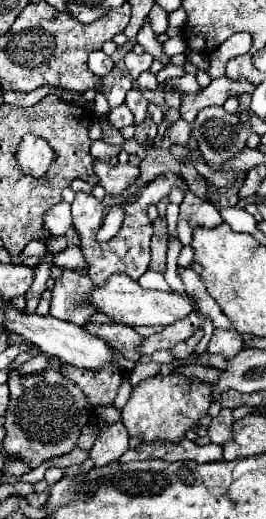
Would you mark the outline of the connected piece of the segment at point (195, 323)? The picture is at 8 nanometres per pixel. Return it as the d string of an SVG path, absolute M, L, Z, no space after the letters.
M189 313L189 317L173 323L173 325L167 325L161 333L155 333L155 335L149 335L145 337L143 345L137 349L139 355L151 355L159 349L171 349L173 345L189 339L197 329L201 329L203 325L203 319L201 315L197 313Z

